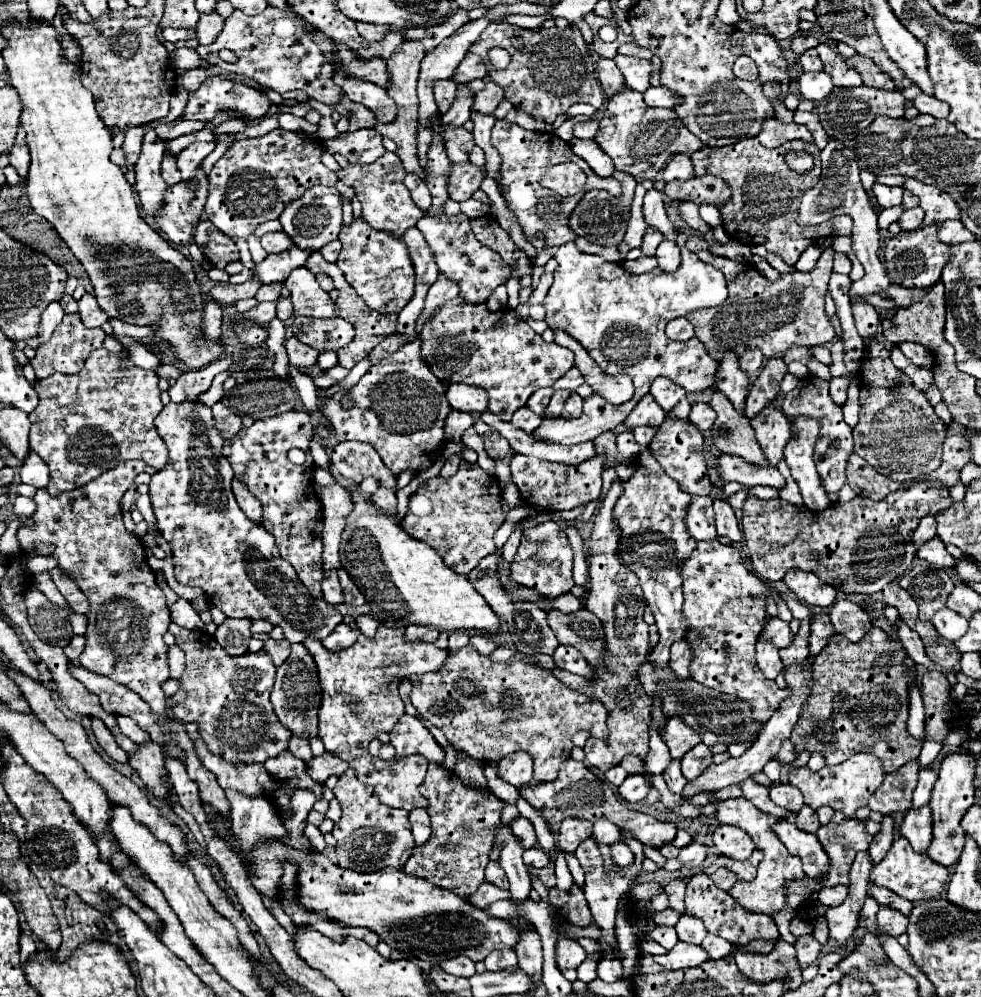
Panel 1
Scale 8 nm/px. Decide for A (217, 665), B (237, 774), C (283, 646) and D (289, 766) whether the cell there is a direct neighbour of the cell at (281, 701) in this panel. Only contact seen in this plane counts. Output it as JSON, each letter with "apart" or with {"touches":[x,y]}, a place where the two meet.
{"A":{"touches":[273,707]},"B":"apart","C":{"touches":[287,657]},"D":"apart"}

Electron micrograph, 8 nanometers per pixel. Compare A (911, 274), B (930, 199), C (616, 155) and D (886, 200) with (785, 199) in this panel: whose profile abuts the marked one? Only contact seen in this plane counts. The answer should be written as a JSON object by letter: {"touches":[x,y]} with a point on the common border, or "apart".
{"A":"apart","B":"apart","C":{"touches":[698,150]},"D":"apart"}

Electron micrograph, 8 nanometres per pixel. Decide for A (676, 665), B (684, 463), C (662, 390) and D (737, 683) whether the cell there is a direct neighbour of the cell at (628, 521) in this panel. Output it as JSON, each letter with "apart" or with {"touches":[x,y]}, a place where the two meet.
{"A":{"touches":[670,648]},"B":{"touches":[667,473]},"C":"apart","D":{"touches":[682,592]}}

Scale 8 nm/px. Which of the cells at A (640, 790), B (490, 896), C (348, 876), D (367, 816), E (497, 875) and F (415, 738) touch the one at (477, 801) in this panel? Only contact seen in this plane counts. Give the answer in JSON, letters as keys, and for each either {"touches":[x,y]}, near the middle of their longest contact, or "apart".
{"A":"apart","B":{"touches":[475,890]},"C":{"touches":[435,884]},"D":{"touches":[408,858]},"E":{"touches":[485,869]},"F":{"touches":[436,764]}}

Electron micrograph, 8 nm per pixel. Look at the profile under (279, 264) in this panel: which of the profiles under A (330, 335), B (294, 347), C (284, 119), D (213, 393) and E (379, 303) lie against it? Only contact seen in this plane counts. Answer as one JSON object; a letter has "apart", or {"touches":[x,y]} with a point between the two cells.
{"A":"apart","B":"apart","C":"apart","D":"apart","E":"apart"}

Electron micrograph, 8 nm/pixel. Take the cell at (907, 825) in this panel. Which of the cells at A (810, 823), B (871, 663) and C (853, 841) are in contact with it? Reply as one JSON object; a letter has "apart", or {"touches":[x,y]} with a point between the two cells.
{"A":"apart","B":"apart","C":"apart"}

